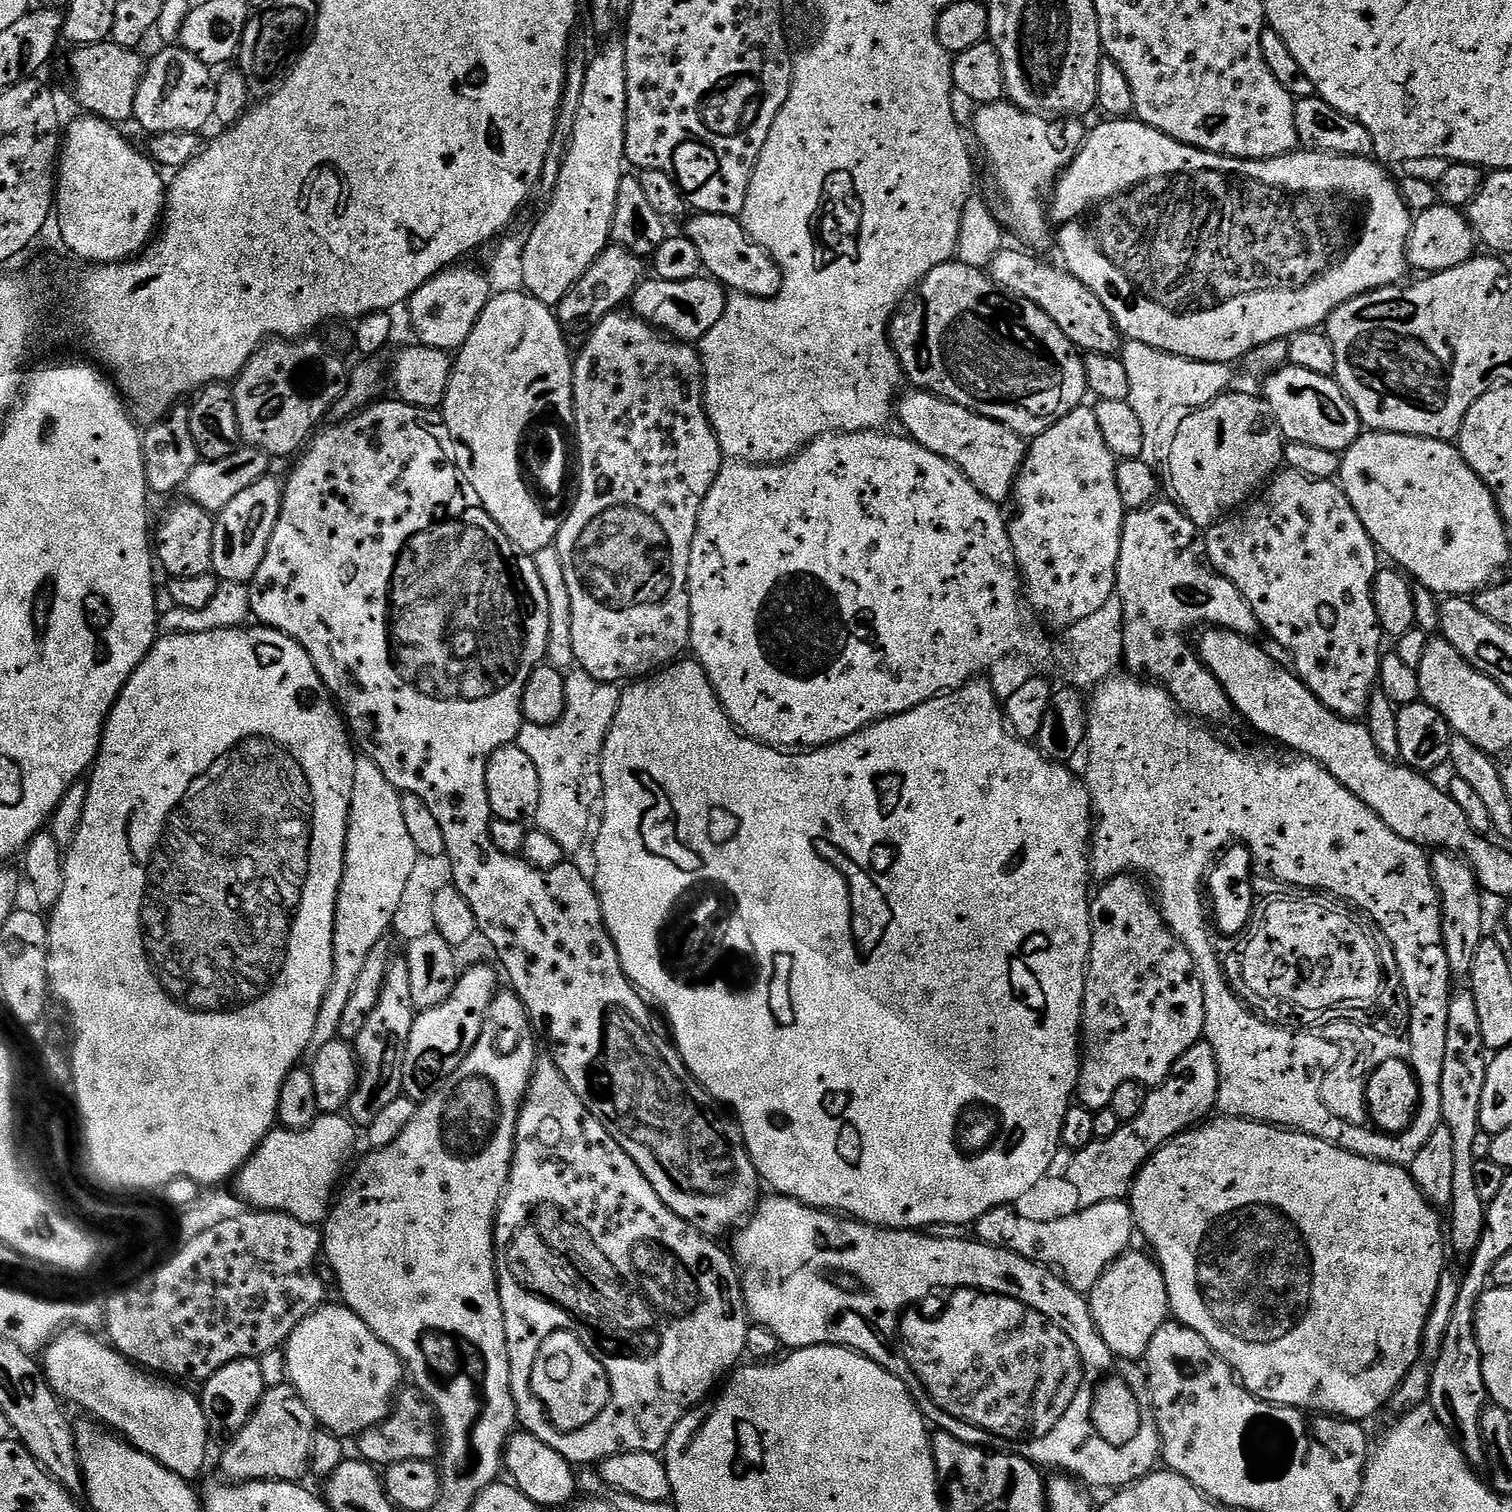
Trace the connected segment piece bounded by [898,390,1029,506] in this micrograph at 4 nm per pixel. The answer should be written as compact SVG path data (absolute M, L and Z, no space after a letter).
M905 391L898 400L898 420L900 416L901 422L904 423L903 431L926 450L949 460L983 496L990 498L990 502L1001 506L1007 505L1007 500L1009 503L1013 499L1016 476L1020 473L1025 456L1028 455L1029 445L1025 437L1010 430L1002 422L972 412L966 406L958 406L953 400L946 400L942 396L934 395L933 392L911 391Z

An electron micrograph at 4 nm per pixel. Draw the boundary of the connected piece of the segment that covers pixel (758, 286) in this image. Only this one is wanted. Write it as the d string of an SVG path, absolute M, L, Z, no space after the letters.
M696 212L689 215L686 234L698 246L703 271L711 279L719 280L725 289L746 292L751 296L777 296L780 292L780 268L774 258L758 242L748 237L744 225L735 216Z

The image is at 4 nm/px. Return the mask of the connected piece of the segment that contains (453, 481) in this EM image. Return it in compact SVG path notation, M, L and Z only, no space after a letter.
M399 398L391 399L373 402L363 412L333 423L333 428L326 429L324 433L321 431L313 435L302 455L295 461L296 469L289 474L288 480L286 476L278 526L274 526L270 546L266 546L266 558L262 558L262 566L258 566L258 574L254 574L248 589L252 616L260 619L257 621L263 627L276 628L304 647L306 654L310 654L322 682L336 701L359 751L376 763L378 770L386 774L388 781L401 794L414 794L422 798L426 806L430 806L434 818L438 818L438 826L442 826L442 838L446 838L444 855L450 860L453 871L452 884L460 891L462 898L470 902L470 910L474 910L479 935L484 935L496 947L496 956L501 964L499 967L502 972L504 967L504 972L512 983L509 984L511 991L524 1003L528 1019L533 1022L545 1020L548 1023L548 1044L552 1047L550 1059L558 1066L566 1082L570 1082L574 1094L582 1098L586 1110L590 1110L590 1114L594 1114L594 1118L598 1118L598 1122L606 1126L614 1142L618 1142L618 1146L622 1146L622 1150L626 1150L626 1154L634 1158L638 1170L646 1174L646 1182L654 1186L658 1198L662 1198L662 1202L666 1202L666 1206L674 1210L678 1218L692 1224L709 1238L720 1238L723 1232L731 1233L739 1229L751 1217L762 1196L762 1181L752 1165L739 1123L693 1078L677 1052L675 1043L669 1039L663 1027L660 1029L656 1025L649 1001L628 981L628 975L620 965L612 935L604 926L604 915L600 909L600 899L596 897L593 881L589 877L587 880L571 862L562 863L552 869L535 868L519 855L502 854L502 850L498 850L498 846L494 846L490 838L490 826L494 817L490 810L490 798L486 794L486 766L494 750L515 741L521 724L525 723L522 694L526 690L526 682L533 670L545 663L548 655L550 598L546 598L546 586L542 586L542 578L538 578L535 559L518 546L514 546L514 542L510 542L510 538L502 534L494 518L490 518L490 514L486 514L483 508L468 508L469 497L466 495L457 461L448 457L443 442L428 429L445 427L443 411L419 408Z

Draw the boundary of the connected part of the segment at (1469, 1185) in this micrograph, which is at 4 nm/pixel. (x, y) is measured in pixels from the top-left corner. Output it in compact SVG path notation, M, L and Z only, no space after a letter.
M1457 989L1449 997L1447 1010L1446 1049L1442 1068L1442 1121L1454 1134L1454 1190L1452 1191L1452 1224L1450 1220L1450 1248L1456 1252L1471 1254L1482 1242L1484 1223L1488 1209L1478 1198L1474 1187L1474 1138L1481 1132L1480 1111L1482 1090L1486 1086L1488 1049L1481 1036L1478 1008L1469 989Z

